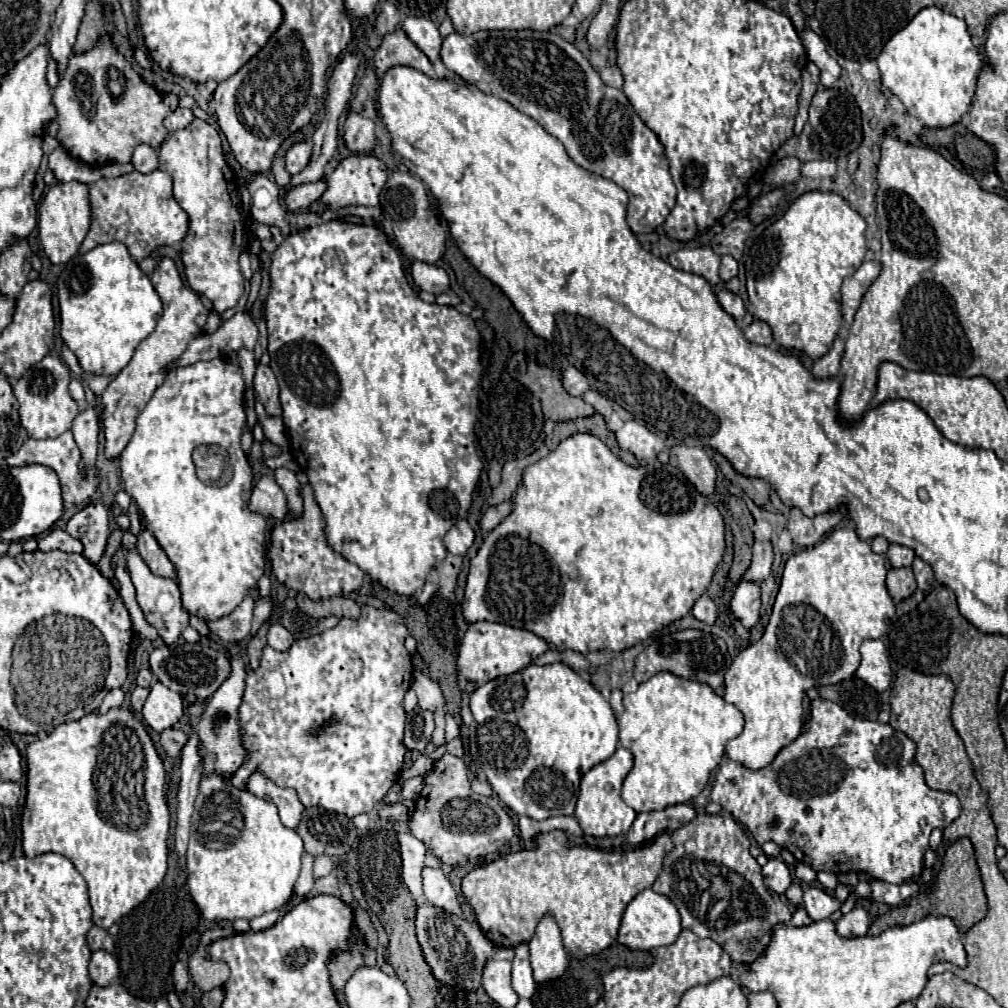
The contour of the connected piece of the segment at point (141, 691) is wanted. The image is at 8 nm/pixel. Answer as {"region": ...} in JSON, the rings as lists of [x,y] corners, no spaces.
{"region":[[[137,686],[137,688],[133,690],[133,694],[131,694],[131,704],[133,704],[133,710],[135,710],[137,716],[141,716],[141,708],[143,708],[143,704],[145,704],[147,694],[149,694],[149,688],[141,688],[141,686]]]}

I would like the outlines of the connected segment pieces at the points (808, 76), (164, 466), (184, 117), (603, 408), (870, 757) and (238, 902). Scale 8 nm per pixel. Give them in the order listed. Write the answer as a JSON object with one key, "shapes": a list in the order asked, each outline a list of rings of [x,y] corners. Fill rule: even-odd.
{"shapes":[[[[807,64],[803,70],[803,88],[801,88],[801,96],[799,96],[799,114],[797,114],[797,126],[803,126],[807,122],[807,108],[811,102],[811,96],[815,94],[815,90],[819,88],[819,70],[815,64]]],[[[223,356],[199,360],[187,368],[177,368],[165,376],[163,384],[153,392],[151,400],[137,416],[133,438],[119,456],[125,492],[143,510],[147,528],[175,564],[183,608],[199,618],[221,618],[231,614],[241,604],[247,590],[259,582],[265,568],[265,518],[247,510],[253,490],[253,472],[241,450],[241,434],[247,426],[243,394],[245,380],[241,366],[229,364]],[[201,444],[217,444],[227,450],[233,478],[225,486],[207,486],[197,478],[191,454]]],[[[177,108],[175,112],[171,112],[167,118],[165,118],[165,128],[169,130],[169,132],[177,132],[177,130],[181,130],[181,128],[187,128],[189,124],[191,124],[191,120],[193,120],[195,116],[193,116],[193,112],[189,110],[189,108]]],[[[587,390],[587,392],[583,394],[583,400],[585,400],[585,402],[589,402],[589,404],[599,412],[599,414],[603,414],[603,418],[605,418],[605,420],[609,420],[609,418],[611,418],[613,408],[611,408],[609,400],[607,400],[605,396],[601,396],[597,390]]],[[[815,698],[815,700],[811,700],[811,726],[809,726],[809,730],[803,732],[795,742],[791,742],[789,746],[785,746],[775,756],[775,760],[769,766],[751,772],[751,770],[743,768],[741,764],[725,758],[719,764],[717,772],[715,772],[715,780],[713,780],[713,786],[711,786],[711,800],[717,802],[717,804],[721,804],[723,810],[727,810],[737,822],[741,822],[751,832],[751,836],[757,840],[757,844],[763,844],[763,842],[771,840],[771,842],[779,844],[781,848],[787,848],[797,858],[797,862],[809,864],[813,870],[827,870],[827,872],[835,872],[835,874],[867,872],[867,874],[871,874],[877,880],[891,882],[891,884],[903,884],[911,876],[923,872],[923,854],[929,848],[927,842],[929,842],[931,830],[949,826],[955,818],[959,818],[959,812],[961,812],[961,806],[959,806],[959,800],[957,800],[955,794],[943,794],[943,792],[931,790],[925,784],[925,780],[923,780],[923,768],[917,764],[915,752],[917,752],[915,742],[907,734],[897,732],[893,726],[881,724],[877,720],[853,718],[839,704],[835,704],[831,700]],[[773,820],[777,822],[777,826],[771,826]]],[[[219,776],[203,778],[191,816],[187,888],[207,920],[251,920],[281,908],[293,894],[301,856],[301,836],[281,824],[271,800],[239,790]]]]}

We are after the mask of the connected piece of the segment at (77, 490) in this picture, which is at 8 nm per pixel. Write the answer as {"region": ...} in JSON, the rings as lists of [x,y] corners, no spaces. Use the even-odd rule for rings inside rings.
{"region":[[[71,430],[63,432],[57,438],[47,438],[47,440],[35,440],[35,438],[27,438],[27,442],[19,448],[19,452],[15,452],[13,456],[7,458],[9,466],[25,466],[25,464],[43,464],[47,468],[53,468],[61,480],[63,486],[63,500],[71,502],[71,504],[81,504],[87,502],[99,488],[99,470],[97,466],[91,466],[87,472],[83,472],[79,468],[81,462],[81,450],[77,448]]]}

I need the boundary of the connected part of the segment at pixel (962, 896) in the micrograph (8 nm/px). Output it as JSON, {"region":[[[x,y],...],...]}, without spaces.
{"region":[[[959,838],[957,842],[953,842],[943,858],[943,868],[939,870],[937,882],[931,884],[929,888],[921,890],[917,896],[909,898],[907,904],[895,906],[891,908],[887,914],[881,914],[875,918],[875,922],[871,924],[871,932],[881,932],[889,926],[899,926],[899,924],[911,924],[917,922],[921,918],[925,918],[929,912],[935,910],[935,916],[951,916],[957,926],[961,926],[961,932],[967,932],[973,924],[977,924],[979,920],[985,918],[987,912],[987,898],[983,892],[983,884],[981,884],[981,874],[975,862],[975,854],[973,854],[973,844],[969,838]]]}

